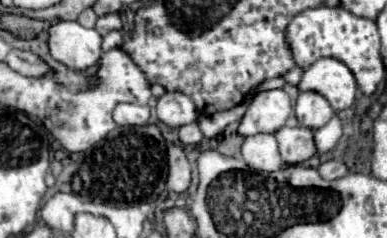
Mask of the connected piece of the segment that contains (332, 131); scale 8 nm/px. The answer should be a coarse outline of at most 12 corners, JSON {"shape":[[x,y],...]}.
{"shape":[[335,114],[323,128],[315,130],[317,154],[337,146],[343,126]]}

